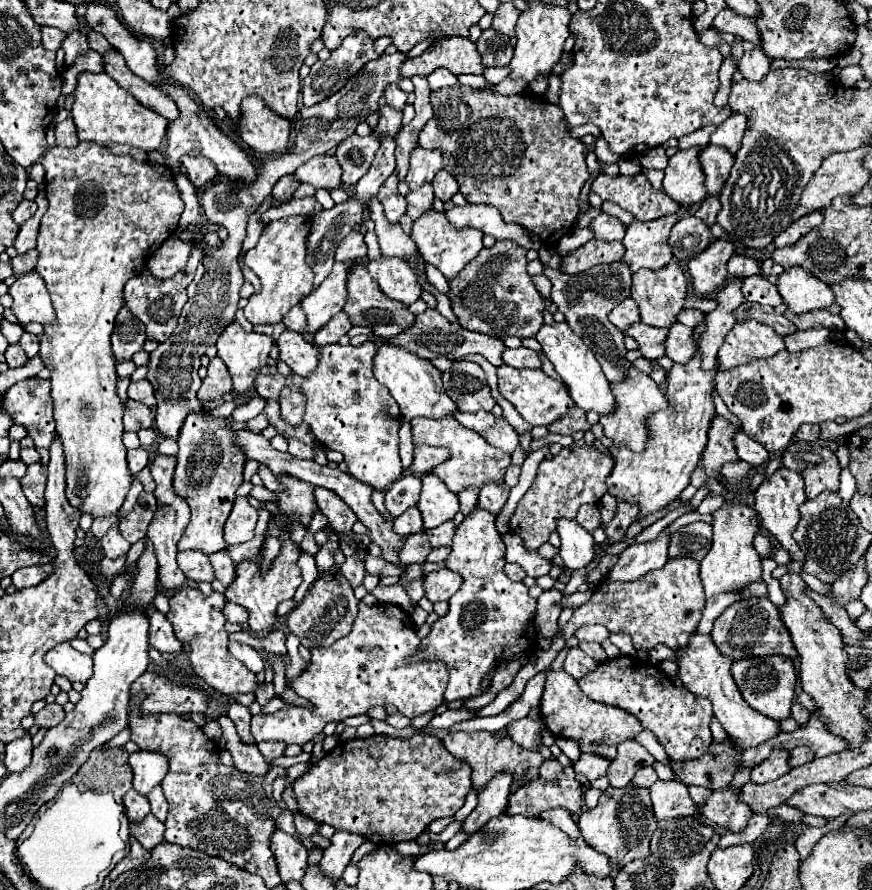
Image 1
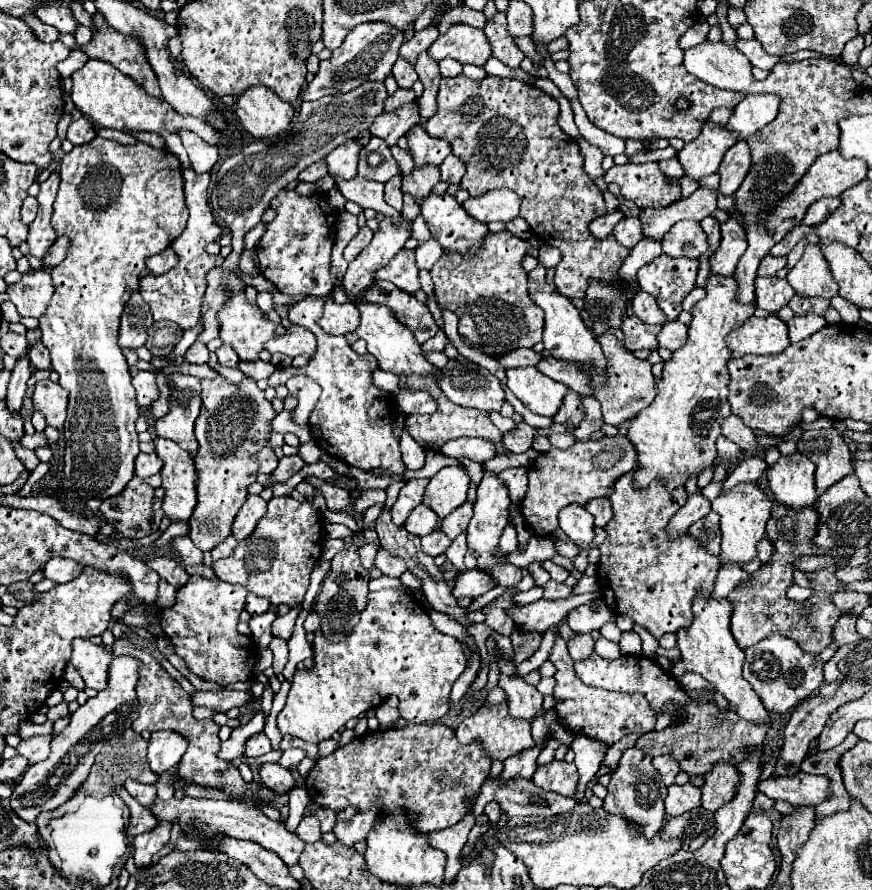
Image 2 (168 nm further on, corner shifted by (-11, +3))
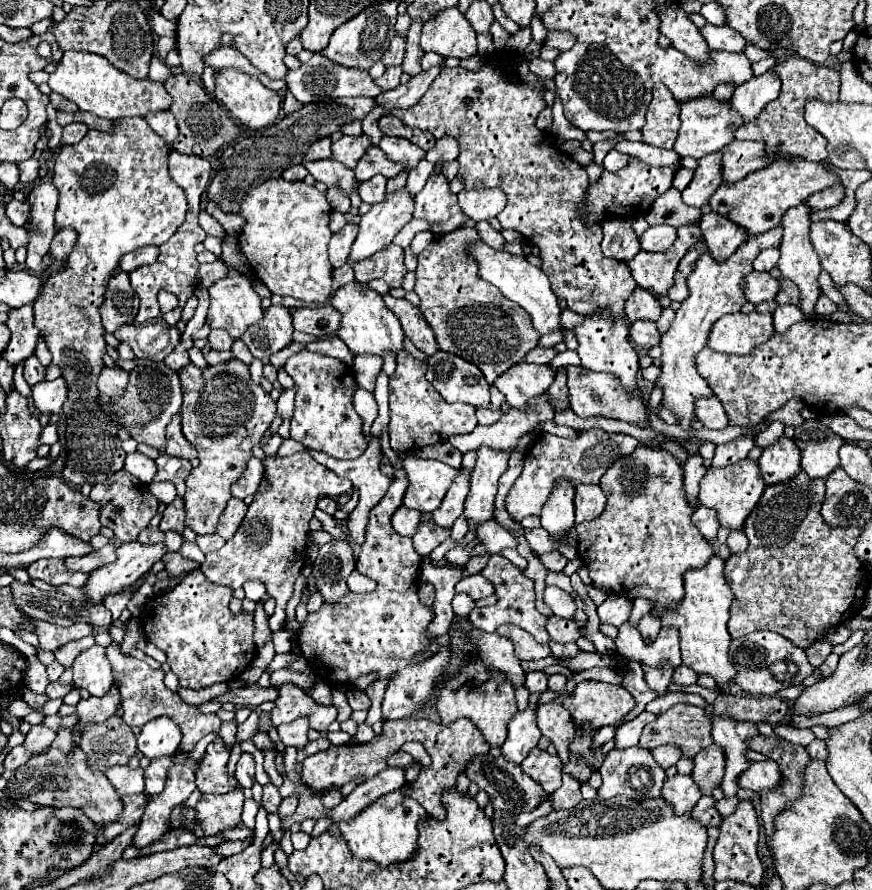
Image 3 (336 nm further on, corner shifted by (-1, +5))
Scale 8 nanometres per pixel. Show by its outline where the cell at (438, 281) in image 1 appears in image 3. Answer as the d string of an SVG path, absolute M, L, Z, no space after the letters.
M419 232L419 234L415 234L415 238L413 238L413 242L411 242L411 252L415 254L415 256L419 256L425 248L427 248L427 244L433 240L433 234L431 232Z

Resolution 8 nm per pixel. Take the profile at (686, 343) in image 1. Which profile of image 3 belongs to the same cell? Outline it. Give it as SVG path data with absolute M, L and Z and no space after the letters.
M649 320L633 322L629 328L629 336L643 348L651 348L651 346L657 346L661 342L661 334L659 334L657 324L649 322Z

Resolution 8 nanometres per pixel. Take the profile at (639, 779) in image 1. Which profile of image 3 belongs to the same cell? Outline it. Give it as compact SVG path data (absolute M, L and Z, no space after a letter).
M657 746L657 748L653 748L651 750L651 754L653 754L653 758L657 760L657 764L663 768L663 770L667 770L669 766L675 766L677 764L677 760L681 758L681 750L677 748L677 746Z

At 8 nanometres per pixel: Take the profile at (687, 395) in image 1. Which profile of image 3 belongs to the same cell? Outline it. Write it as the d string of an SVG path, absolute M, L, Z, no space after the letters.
M777 226L777 228L773 228L765 234L759 234L757 238L747 238L737 248L737 252L731 258L727 258L725 262L715 262L709 256L709 252L705 252L697 260L695 270L689 274L689 278L687 278L689 296L681 302L681 308L677 310L673 324L661 336L661 344L659 344L661 350L663 350L661 374L655 380L655 386L663 390L663 400L659 404L659 410L667 408L677 418L677 424L683 430L691 430L693 428L691 424L697 420L695 400L713 396L705 378L701 378L701 374L697 374L695 354L699 354L703 348L707 348L709 332L711 332L713 324L725 314L739 312L741 306L747 302L747 298L745 298L745 278L743 276L753 272L753 260L761 250L781 246L781 236L783 236L783 230L781 230L781 226Z

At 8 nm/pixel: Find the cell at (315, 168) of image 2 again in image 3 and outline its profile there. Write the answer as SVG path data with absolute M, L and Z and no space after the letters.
M323 138L323 140L317 140L305 154L303 162L315 162L315 160L325 160L331 156L331 140L329 138Z

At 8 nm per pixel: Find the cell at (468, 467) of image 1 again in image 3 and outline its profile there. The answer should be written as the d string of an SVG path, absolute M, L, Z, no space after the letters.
M401 352L397 356L397 370L389 380L389 436L395 452L415 452L427 444L445 442L449 436L471 432L477 426L475 408L469 404L445 402L425 378L425 370L427 364L415 360L409 352Z

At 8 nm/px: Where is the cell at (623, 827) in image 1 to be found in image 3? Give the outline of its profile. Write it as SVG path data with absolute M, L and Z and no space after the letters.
M631 746L631 748L625 748L625 750L613 748L605 756L599 772L603 776L603 784L597 790L597 796L601 800L609 800L609 798L615 798L615 796L625 796L625 798L637 800L637 802L643 802L643 800L649 800L649 798L659 798L661 784L665 780L665 772L663 772L661 766L657 766L651 752L643 750L639 746Z

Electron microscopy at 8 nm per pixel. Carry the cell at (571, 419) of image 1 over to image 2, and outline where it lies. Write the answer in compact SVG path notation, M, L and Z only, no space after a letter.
M567 392L567 396L563 398L563 404L559 408L559 412L553 416L553 422L559 424L567 424L567 426L579 426L579 422L583 420L585 412L583 412L583 404L581 404L581 396L575 392Z

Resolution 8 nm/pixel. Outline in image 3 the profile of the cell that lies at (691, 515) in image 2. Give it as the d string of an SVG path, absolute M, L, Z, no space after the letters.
M697 454L697 456L691 456L685 466L683 466L683 482L685 482L685 496L687 496L687 502L691 508L697 508L699 504L699 480L705 476L705 468L703 468L703 458Z

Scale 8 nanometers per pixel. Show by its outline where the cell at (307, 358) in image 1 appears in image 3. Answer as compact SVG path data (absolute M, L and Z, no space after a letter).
M271 304L263 320L249 326L241 340L247 344L255 358L267 360L271 354L293 342L293 324L289 310L285 306Z

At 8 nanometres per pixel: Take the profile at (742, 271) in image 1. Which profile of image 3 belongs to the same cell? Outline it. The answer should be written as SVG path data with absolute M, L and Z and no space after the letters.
M767 248L767 250L763 250L763 252L755 258L753 268L755 268L757 272L769 272L771 268L777 266L777 260L779 260L779 248Z

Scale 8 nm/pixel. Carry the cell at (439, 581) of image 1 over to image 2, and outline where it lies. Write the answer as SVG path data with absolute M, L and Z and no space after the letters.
M475 568L475 570L467 570L467 572L457 576L453 596L455 598L463 598L463 596L477 598L477 596L483 596L485 592L489 592L495 586L497 586L495 580L487 572L481 572L481 570Z

